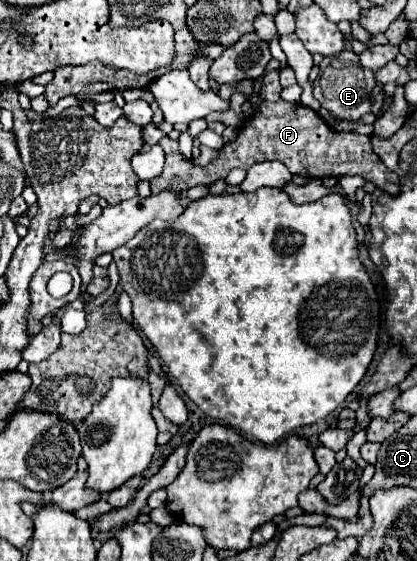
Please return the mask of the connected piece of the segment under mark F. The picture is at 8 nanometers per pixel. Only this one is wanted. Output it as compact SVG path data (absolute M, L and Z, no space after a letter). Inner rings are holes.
M271 71L263 79L261 97L263 103L259 109L245 121L243 129L239 131L239 141L233 141L221 149L221 157L211 161L209 165L201 167L195 165L193 159L185 159L179 151L177 141L163 137L159 145L163 147L167 159L165 169L159 177L151 179L151 193L159 193L165 189L187 191L193 185L211 185L217 179L225 179L233 167L249 169L253 163L261 161L281 161L293 175L303 175L307 179L323 179L323 177L337 177L337 175L361 175L367 181L375 183L379 189L397 195L399 193L399 175L381 163L381 159L371 149L371 137L361 133L337 133L333 131L317 111L311 107L303 107L297 103L287 103L281 99L279 89L279 71Z

